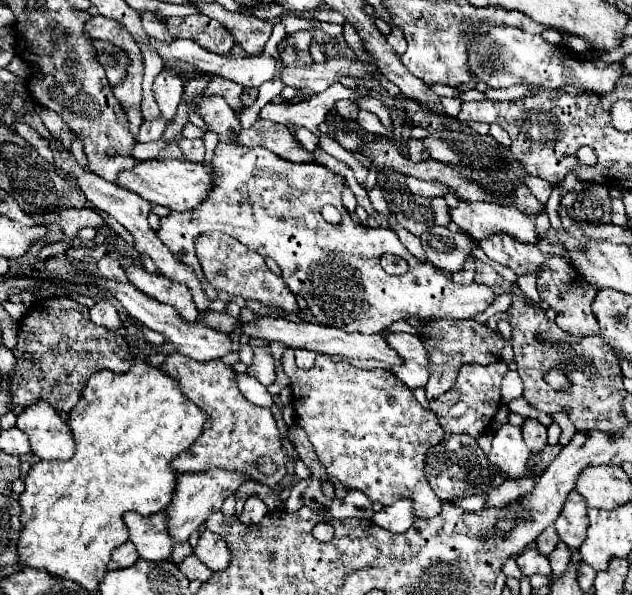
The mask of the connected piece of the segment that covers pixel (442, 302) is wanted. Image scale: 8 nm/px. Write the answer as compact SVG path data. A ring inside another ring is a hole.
M206 97L200 105L198 115L208 123L210 131L216 131L220 135L220 143L216 147L216 155L212 161L212 167L216 169L216 189L212 189L212 197L204 201L204 205L198 205L196 209L188 213L170 213L162 217L160 229L156 231L160 241L180 257L186 265L192 265L200 279L204 277L204 271L200 267L200 261L196 257L196 237L202 233L210 231L220 231L226 235L232 235L234 239L242 241L248 249L272 257L280 269L282 269L282 279L288 285L288 289L294 295L300 295L306 299L308 309L312 315L332 327L342 327L344 331L360 331L360 333L382 333L388 325L400 319L408 319L410 315L418 315L420 319L470 319L482 311L486 311L496 295L488 285L482 283L472 283L472 285L456 285L452 283L444 273L440 273L432 263L428 261L418 261L398 239L398 235L388 229L388 227L360 227L358 223L352 221L350 213L342 205L342 187L344 179L336 173L332 173L328 167L318 165L318 163L292 163L284 161L278 155L272 155L264 147L240 147L234 145L234 137L240 133L242 125L234 111L228 107L228 103L220 97ZM330 203L334 205L342 221L332 225L324 221L322 217L322 207ZM382 253L394 253L400 255L402 259L408 261L410 271L404 275L388 275L382 265L380 257Z

